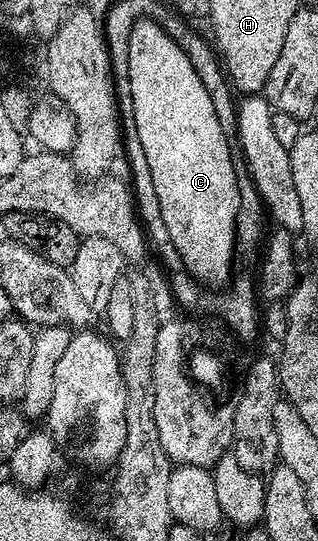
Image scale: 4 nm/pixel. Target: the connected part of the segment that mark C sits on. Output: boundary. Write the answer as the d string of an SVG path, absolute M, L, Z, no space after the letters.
M147 17L137 19L130 29L128 49L134 125L138 129L138 141L142 141L142 153L146 153L146 165L150 165L154 193L158 193L158 204L167 232L184 263L184 271L201 284L209 283L209 288L223 288L234 275L240 190L234 177L234 161L230 161L228 138L226 133L222 133L218 113L214 113L214 101L210 101L210 93L206 93L202 77L194 73L194 65L190 65L188 54L168 36L161 23Z

